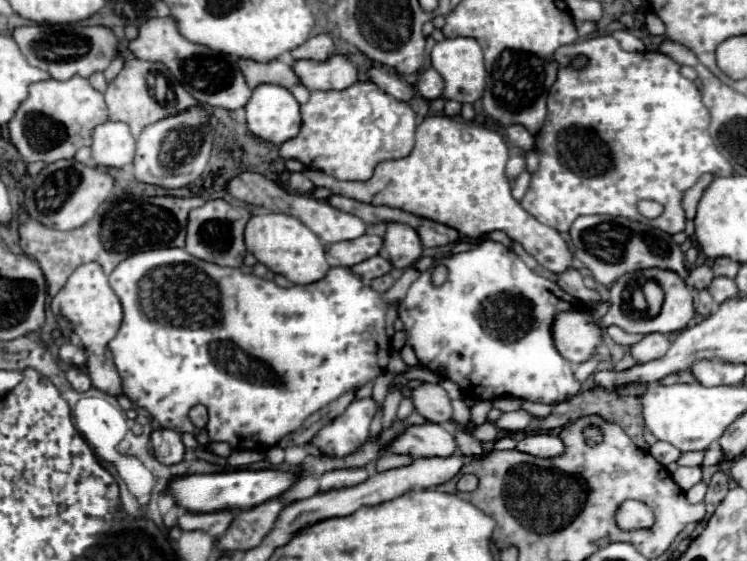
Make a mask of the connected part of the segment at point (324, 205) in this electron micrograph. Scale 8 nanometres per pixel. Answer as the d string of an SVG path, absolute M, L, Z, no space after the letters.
M241 173L239 177L231 179L229 183L229 193L245 203L253 203L277 213L287 213L293 217L299 217L313 233L317 233L321 237L323 243L337 243L337 241L345 241L345 239L357 239L361 235L367 233L367 223L351 213L343 213L339 209L335 209L333 205L329 205L327 201L319 201L313 199L311 195L299 195L299 193L291 193L287 189L283 189L281 185L277 185L275 181L265 179L259 173Z

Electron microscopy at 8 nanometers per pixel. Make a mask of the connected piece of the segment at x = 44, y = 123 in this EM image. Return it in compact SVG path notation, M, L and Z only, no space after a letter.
M47 79L29 85L29 97L21 103L15 117L9 121L9 139L17 147L25 163L55 163L61 159L71 159L79 147L91 145L93 129L103 121L107 121L107 107L103 95L95 91L87 79Z

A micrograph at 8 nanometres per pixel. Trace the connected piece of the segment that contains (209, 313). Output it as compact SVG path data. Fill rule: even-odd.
M171 247L171 249L143 251L143 253L135 253L135 255L127 257L109 275L109 285L113 287L113 291L117 293L117 297L121 299L121 305L123 305L121 329L119 329L117 337L109 343L117 371L123 379L123 393L131 401L135 401L141 409L145 409L149 415L153 415L153 419L157 419L157 423L163 429L173 429L179 433L185 433L185 431L197 433L197 429L189 421L187 413L197 403L205 405L209 409L209 421L205 427L209 433L209 441L213 441L213 443L223 441L223 443L229 443L233 449L257 449L257 447L265 447L265 445L273 447L281 437L297 431L301 427L301 423L307 419L307 415L329 405L331 401L335 401L339 395L343 395L351 387L361 385L361 371L363 371L361 359L363 359L363 355L377 357L377 355L391 353L389 337L385 335L387 305L385 305L383 297L377 291L373 291L371 287L367 287L347 267L331 267L329 273L321 281L315 281L309 285L293 285L293 287L285 289L285 287L275 285L273 281L267 281L267 279L261 279L255 275L247 275L241 269L231 269L231 267L207 263L207 261L197 259L197 257L191 257L185 249Z

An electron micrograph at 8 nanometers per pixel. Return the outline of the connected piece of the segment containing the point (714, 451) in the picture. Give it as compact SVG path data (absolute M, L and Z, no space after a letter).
M715 441L715 445L711 445L711 447L707 449L703 467L707 467L707 465L717 465L717 463L721 463L721 461L723 461L723 451L719 449L719 443Z

